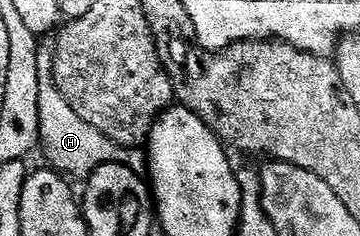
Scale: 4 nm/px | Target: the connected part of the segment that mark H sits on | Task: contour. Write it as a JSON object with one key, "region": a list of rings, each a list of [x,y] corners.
{"region":[[[45,37],[38,42],[37,52],[39,53],[39,133],[41,141],[40,150],[45,150],[49,158],[48,166],[62,176],[82,175],[88,177],[95,169],[99,169],[108,163],[121,163],[131,170],[141,173],[147,167],[147,155],[144,150],[136,147],[120,147],[115,145],[99,129],[91,129],[71,105],[67,105],[67,97],[59,93],[59,85],[55,85],[55,49],[57,48],[56,38]]]}

